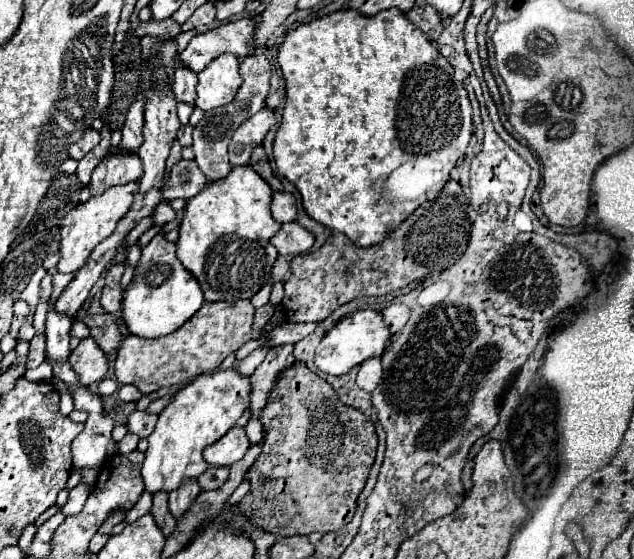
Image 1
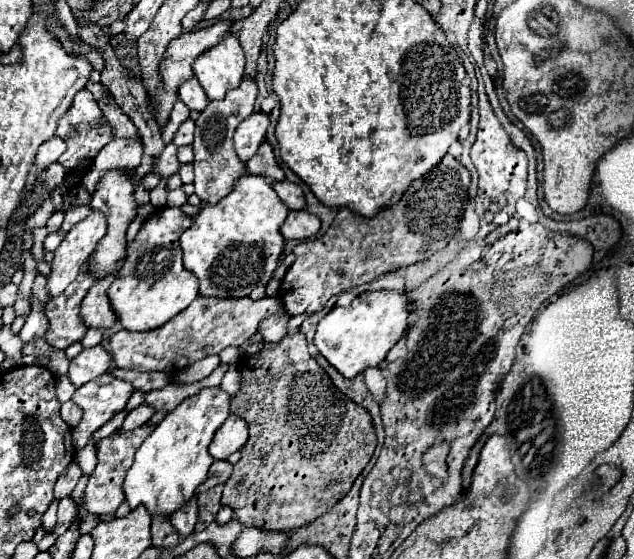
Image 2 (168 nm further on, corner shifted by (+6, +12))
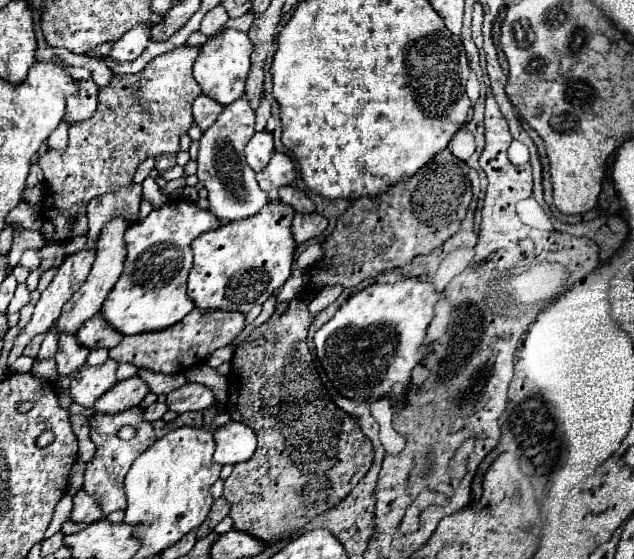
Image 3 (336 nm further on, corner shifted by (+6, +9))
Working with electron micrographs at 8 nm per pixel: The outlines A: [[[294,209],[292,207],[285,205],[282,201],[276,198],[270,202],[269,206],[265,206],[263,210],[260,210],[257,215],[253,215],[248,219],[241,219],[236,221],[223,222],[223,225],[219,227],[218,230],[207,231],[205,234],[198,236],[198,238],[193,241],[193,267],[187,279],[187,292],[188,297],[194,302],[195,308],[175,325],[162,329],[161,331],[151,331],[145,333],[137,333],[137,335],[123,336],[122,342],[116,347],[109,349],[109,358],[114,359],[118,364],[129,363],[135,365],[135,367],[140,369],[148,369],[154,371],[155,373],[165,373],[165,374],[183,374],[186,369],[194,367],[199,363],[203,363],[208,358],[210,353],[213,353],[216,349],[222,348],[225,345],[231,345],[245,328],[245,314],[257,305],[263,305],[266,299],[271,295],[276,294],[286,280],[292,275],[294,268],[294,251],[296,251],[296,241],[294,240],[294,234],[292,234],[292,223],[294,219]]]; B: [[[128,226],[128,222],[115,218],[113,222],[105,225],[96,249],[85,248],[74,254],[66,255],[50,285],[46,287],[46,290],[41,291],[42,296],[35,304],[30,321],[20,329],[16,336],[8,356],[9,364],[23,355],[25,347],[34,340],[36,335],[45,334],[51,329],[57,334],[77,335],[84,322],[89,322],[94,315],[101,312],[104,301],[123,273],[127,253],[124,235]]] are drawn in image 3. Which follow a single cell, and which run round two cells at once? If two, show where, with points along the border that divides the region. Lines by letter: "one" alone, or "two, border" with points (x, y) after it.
A: two, border (194, 308), (204, 312), (219, 309), (244, 314)
B: two, border (96, 249), (89, 273), (82, 284), (63, 305), (54, 323), (54, 329)

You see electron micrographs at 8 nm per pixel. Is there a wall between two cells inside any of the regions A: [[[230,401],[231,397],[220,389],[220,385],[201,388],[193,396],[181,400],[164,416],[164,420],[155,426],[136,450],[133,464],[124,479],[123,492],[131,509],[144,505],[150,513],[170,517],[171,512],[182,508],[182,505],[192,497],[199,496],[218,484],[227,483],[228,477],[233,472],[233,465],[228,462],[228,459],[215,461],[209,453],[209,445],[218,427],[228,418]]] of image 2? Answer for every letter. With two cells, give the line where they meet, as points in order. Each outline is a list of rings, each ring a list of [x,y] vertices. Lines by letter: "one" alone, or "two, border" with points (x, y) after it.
A: two, border (215, 461), (208, 468), (205, 479), (194, 491), (196, 495)

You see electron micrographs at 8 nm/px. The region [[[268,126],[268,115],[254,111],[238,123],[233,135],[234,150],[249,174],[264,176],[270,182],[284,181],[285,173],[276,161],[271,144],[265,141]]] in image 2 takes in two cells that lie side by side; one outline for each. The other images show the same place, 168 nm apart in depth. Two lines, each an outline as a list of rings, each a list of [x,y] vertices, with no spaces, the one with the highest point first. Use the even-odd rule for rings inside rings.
[[[253,112],[242,122],[238,123],[233,135],[236,155],[242,163],[246,163],[258,147],[265,142],[266,129],[269,126],[268,115],[264,112]]]
[[[262,142],[259,145],[258,151],[251,156],[245,163],[245,171],[249,174],[258,174],[267,178],[268,181],[284,181],[284,171],[278,165],[277,159],[274,156],[274,151],[271,144]]]

